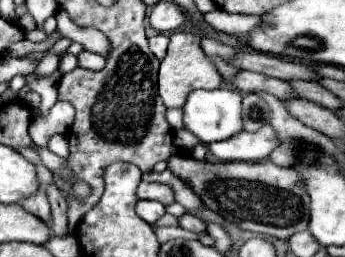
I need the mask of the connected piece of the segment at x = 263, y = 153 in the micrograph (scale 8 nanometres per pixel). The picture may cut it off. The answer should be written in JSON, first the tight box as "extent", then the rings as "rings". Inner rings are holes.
{"extent":[208,125,280,163],"rings":[[[264,125],[264,129],[256,133],[238,133],[236,137],[220,143],[208,145],[210,153],[220,161],[248,161],[260,163],[270,157],[270,153],[280,145],[280,139],[272,125]]]}

